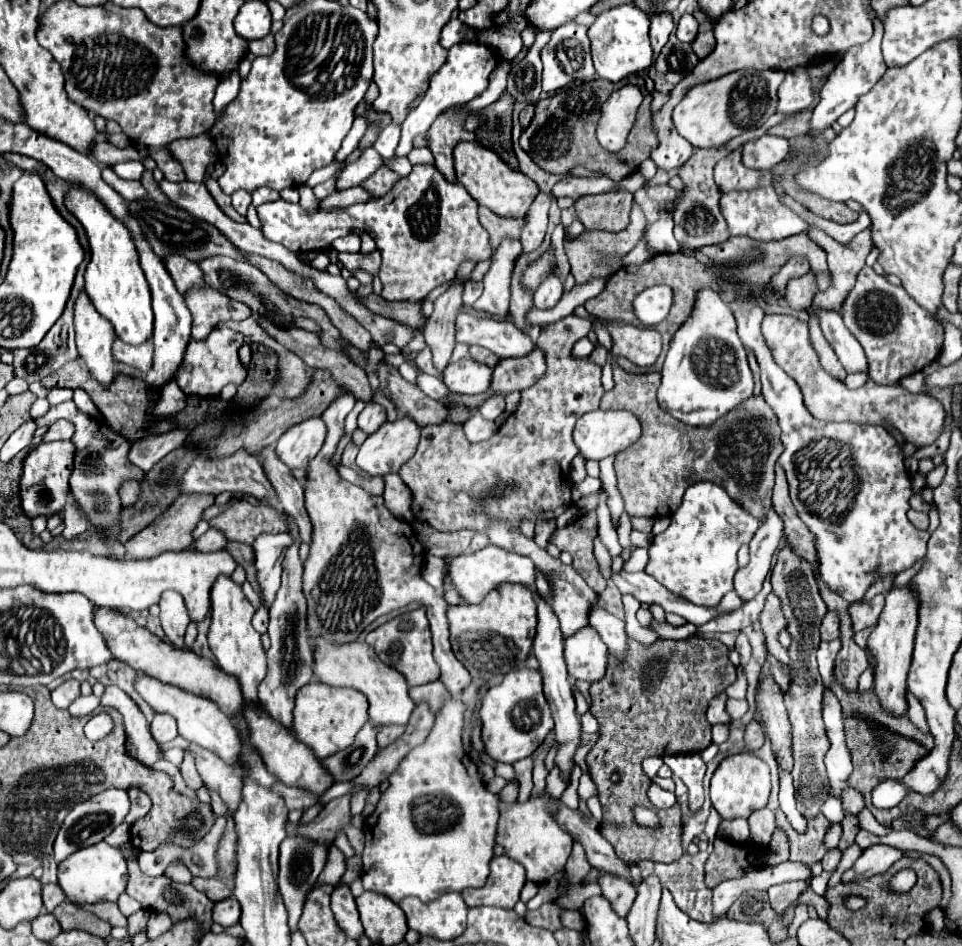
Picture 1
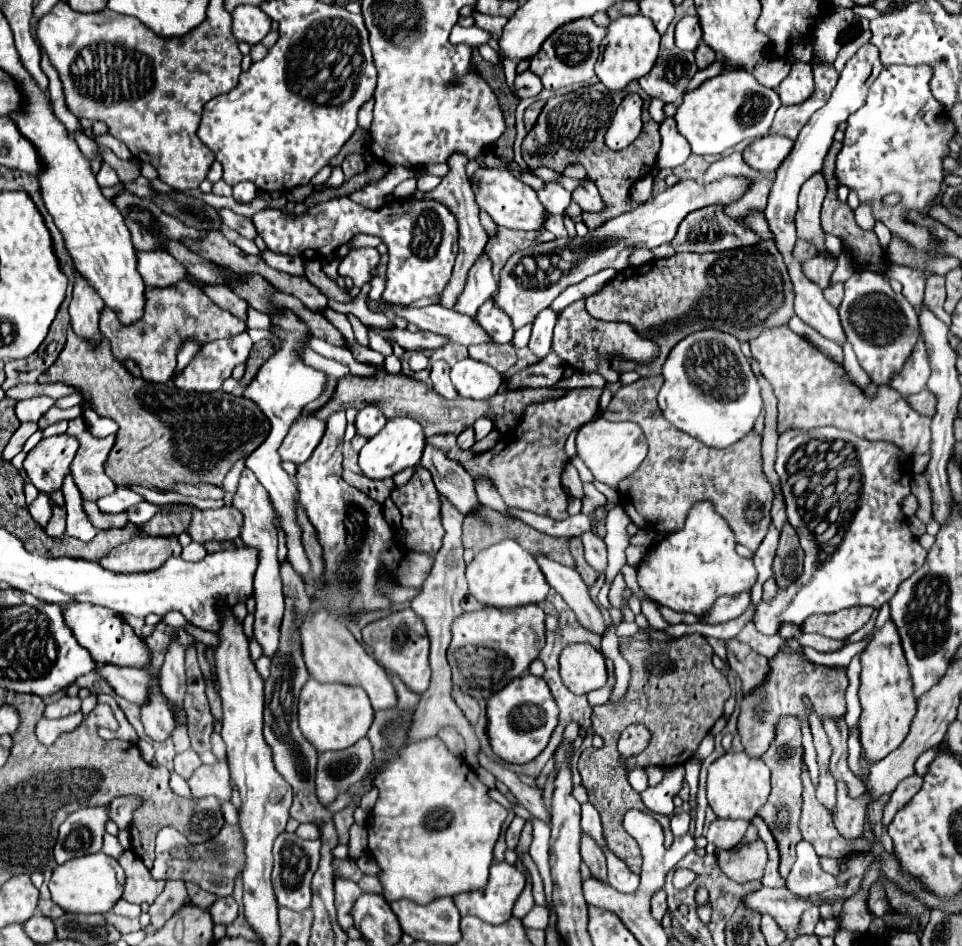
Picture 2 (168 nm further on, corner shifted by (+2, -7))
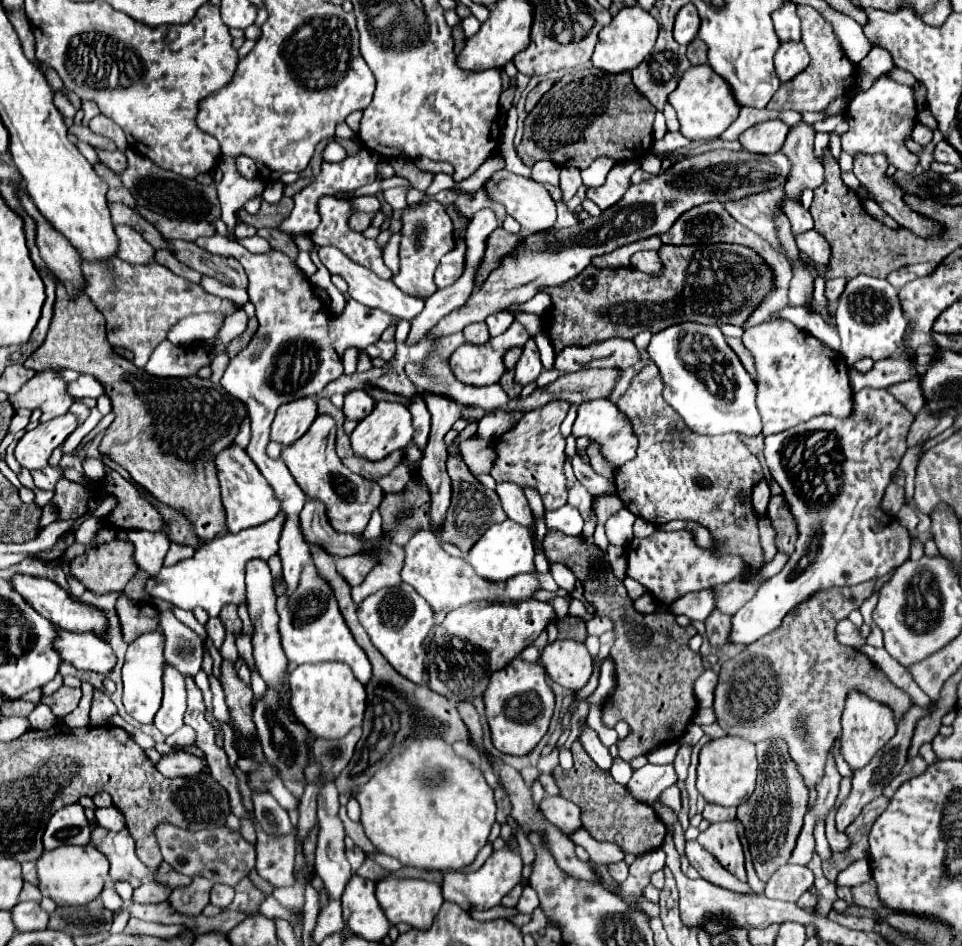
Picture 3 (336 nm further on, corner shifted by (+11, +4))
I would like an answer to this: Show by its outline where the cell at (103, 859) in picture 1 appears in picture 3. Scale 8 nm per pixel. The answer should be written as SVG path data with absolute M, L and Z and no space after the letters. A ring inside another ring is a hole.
M94 845L84 847L56 847L54 851L44 851L44 857L36 861L38 867L38 889L42 895L56 901L56 905L86 905L88 901L94 901L108 881L108 869L110 861L104 853L100 853Z

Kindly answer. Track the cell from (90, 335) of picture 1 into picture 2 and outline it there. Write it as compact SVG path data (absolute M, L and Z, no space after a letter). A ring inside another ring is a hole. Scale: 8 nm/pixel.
M75 274L75 284L73 284L73 298L69 304L69 314L71 314L71 326L73 330L87 338L87 340L101 340L99 332L99 312L103 304L97 292L87 284L87 280L81 274Z

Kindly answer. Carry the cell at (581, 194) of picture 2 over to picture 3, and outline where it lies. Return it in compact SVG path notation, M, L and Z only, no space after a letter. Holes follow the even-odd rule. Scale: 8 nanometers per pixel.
M616 163L612 167L612 171L606 177L606 183L600 187L588 187L586 189L586 197L590 201L594 201L600 209L608 209L612 207L616 201L620 201L620 197L626 193L626 189L630 187L630 175L638 169L638 163Z

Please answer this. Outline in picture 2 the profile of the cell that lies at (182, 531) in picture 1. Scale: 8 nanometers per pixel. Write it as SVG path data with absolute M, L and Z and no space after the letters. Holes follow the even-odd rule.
M133 538L129 542L119 544L111 552L107 552L99 564L113 572L129 574L129 572L153 572L165 564L167 558L179 556L181 546L177 538Z

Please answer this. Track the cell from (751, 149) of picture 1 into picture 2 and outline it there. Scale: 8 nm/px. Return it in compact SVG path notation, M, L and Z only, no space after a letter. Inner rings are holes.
M765 136L743 150L745 162L761 174L773 174L791 152L793 140L787 136Z

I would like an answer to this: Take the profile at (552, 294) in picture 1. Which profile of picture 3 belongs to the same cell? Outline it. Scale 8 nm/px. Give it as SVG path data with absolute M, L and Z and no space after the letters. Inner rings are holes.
M530 337L530 341L524 345L522 357L516 363L516 381L520 381L522 385L530 383L532 379L536 379L542 373L542 361L540 361L540 353L538 347L534 343L534 339Z

